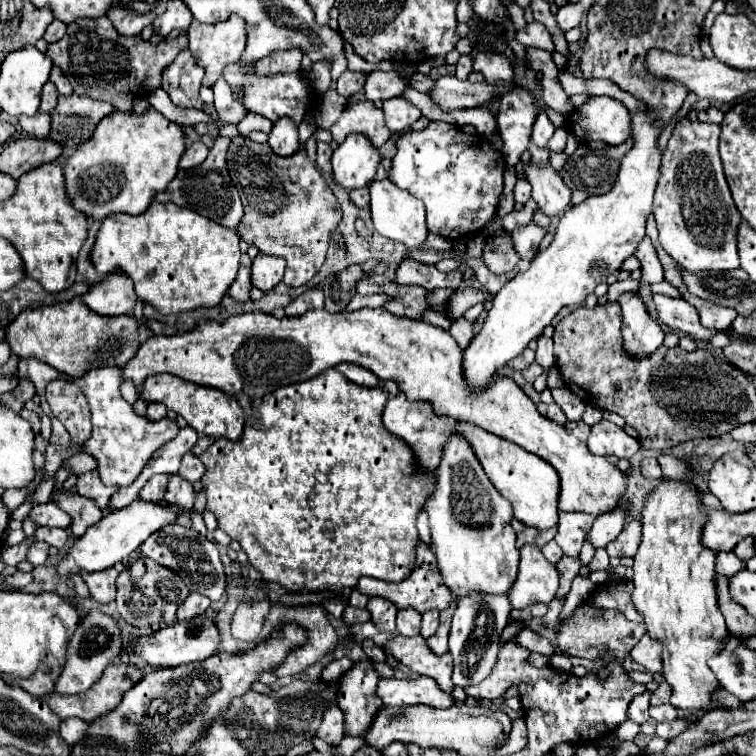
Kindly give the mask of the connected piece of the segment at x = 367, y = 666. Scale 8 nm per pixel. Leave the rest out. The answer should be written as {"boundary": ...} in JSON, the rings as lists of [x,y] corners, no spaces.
{"boundary":[[[359,660],[343,674],[337,688],[335,704],[345,716],[345,736],[365,738],[377,712],[383,708],[377,696],[377,684],[381,676],[371,660]]]}

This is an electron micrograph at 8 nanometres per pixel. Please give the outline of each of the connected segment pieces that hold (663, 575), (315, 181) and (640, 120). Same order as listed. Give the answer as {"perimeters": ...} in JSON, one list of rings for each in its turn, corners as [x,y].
{"perimeters":[[[[687,466],[687,476],[683,480],[663,478],[657,488],[653,488],[643,502],[641,510],[641,524],[643,524],[643,538],[641,546],[635,554],[633,564],[633,604],[637,612],[645,618],[647,634],[663,642],[663,674],[665,680],[673,688],[671,704],[675,708],[687,710],[695,714],[697,710],[713,710],[717,706],[711,704],[711,692],[719,686],[715,674],[709,670],[707,660],[721,650],[721,638],[725,638],[727,626],[723,622],[723,614],[717,604],[717,584],[715,584],[715,552],[703,546],[701,534],[703,526],[707,524],[707,514],[703,512],[703,498],[701,492],[691,482],[697,470]]],[[[237,134],[231,138],[231,146],[227,150],[227,170],[229,170],[233,184],[237,186],[239,194],[241,194],[241,202],[243,202],[243,210],[245,210],[245,214],[237,226],[239,238],[245,240],[249,246],[251,244],[257,246],[259,252],[263,252],[263,254],[273,254],[273,256],[285,258],[287,268],[285,268],[283,282],[287,286],[303,286],[305,282],[309,282],[319,272],[319,268],[325,260],[325,252],[329,246],[329,234],[341,222],[341,208],[337,204],[333,190],[323,180],[321,172],[307,160],[305,148],[299,146],[299,150],[293,156],[283,158],[283,156],[277,156],[269,148],[269,144],[257,144],[253,140],[249,140],[247,136]]],[[[649,108],[633,112],[633,148],[621,160],[615,186],[601,196],[591,196],[569,208],[559,220],[551,246],[537,252],[531,266],[497,292],[481,332],[471,340],[463,356],[463,374],[469,378],[471,390],[487,386],[501,366],[519,356],[533,338],[543,334],[543,328],[551,324],[563,306],[583,304],[585,298],[601,282],[607,282],[607,276],[617,272],[623,260],[635,252],[637,244],[645,238],[645,222],[651,214],[653,194],[659,180],[659,134],[661,130],[655,126]]]]}

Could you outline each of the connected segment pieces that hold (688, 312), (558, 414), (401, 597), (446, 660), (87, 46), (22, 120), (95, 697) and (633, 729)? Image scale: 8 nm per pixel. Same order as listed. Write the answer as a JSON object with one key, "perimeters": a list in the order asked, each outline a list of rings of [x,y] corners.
{"perimeters":[[[[653,294],[653,302],[655,302],[657,318],[665,326],[679,330],[679,332],[687,332],[687,334],[691,334],[703,342],[707,342],[715,334],[715,330],[707,330],[701,326],[697,310],[689,302],[685,302],[683,298]]],[[[539,404],[537,406],[539,408],[539,412],[543,414],[543,416],[547,416],[547,418],[551,418],[553,422],[557,422],[557,424],[561,424],[561,426],[565,426],[565,422],[567,422],[567,418],[565,418],[565,414],[563,414],[563,410],[557,406],[557,404]]],[[[423,542],[417,546],[415,570],[409,574],[409,578],[405,582],[389,584],[389,582],[377,580],[377,578],[359,578],[355,588],[363,594],[369,594],[369,596],[383,596],[383,598],[395,602],[395,606],[399,606],[399,608],[415,608],[421,614],[427,612],[427,610],[447,610],[451,600],[453,600],[451,590],[447,590],[447,586],[443,586],[443,578],[441,578],[437,558],[435,558],[433,550]]],[[[395,634],[395,638],[391,638],[383,646],[383,650],[387,654],[395,656],[407,668],[411,668],[415,674],[435,678],[443,690],[453,692],[455,684],[451,680],[451,672],[453,672],[451,654],[449,652],[441,654],[441,656],[433,654],[423,636],[403,638],[401,634]]],[[[81,18],[67,26],[65,36],[59,42],[49,44],[47,56],[57,68],[63,70],[73,92],[93,100],[113,104],[121,112],[131,112],[133,100],[147,98],[161,86],[163,70],[175,60],[175,56],[187,48],[187,38],[177,36],[173,40],[153,46],[143,36],[123,36],[115,30],[109,18]]],[[[37,112],[33,116],[19,116],[19,126],[31,138],[49,138],[51,116],[45,112]]],[[[111,664],[103,672],[101,680],[95,682],[95,686],[91,686],[87,692],[75,694],[75,696],[63,696],[63,694],[55,692],[55,694],[47,696],[45,702],[63,720],[71,718],[71,716],[77,716],[85,722],[91,722],[97,716],[111,712],[119,704],[119,698],[123,694],[121,678],[133,678],[137,682],[143,676],[145,676],[145,672],[137,666]]],[[[627,720],[615,730],[615,735],[620,741],[632,741],[640,733],[640,725]]]]}

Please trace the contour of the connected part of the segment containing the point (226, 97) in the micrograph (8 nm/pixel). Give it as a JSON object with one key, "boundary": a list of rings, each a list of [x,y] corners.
{"boundary":[[[219,78],[219,82],[215,82],[213,92],[215,92],[215,110],[217,110],[219,120],[223,124],[235,124],[235,122],[239,122],[239,120],[245,118],[247,108],[235,96],[235,92],[225,82],[225,78]]]}

